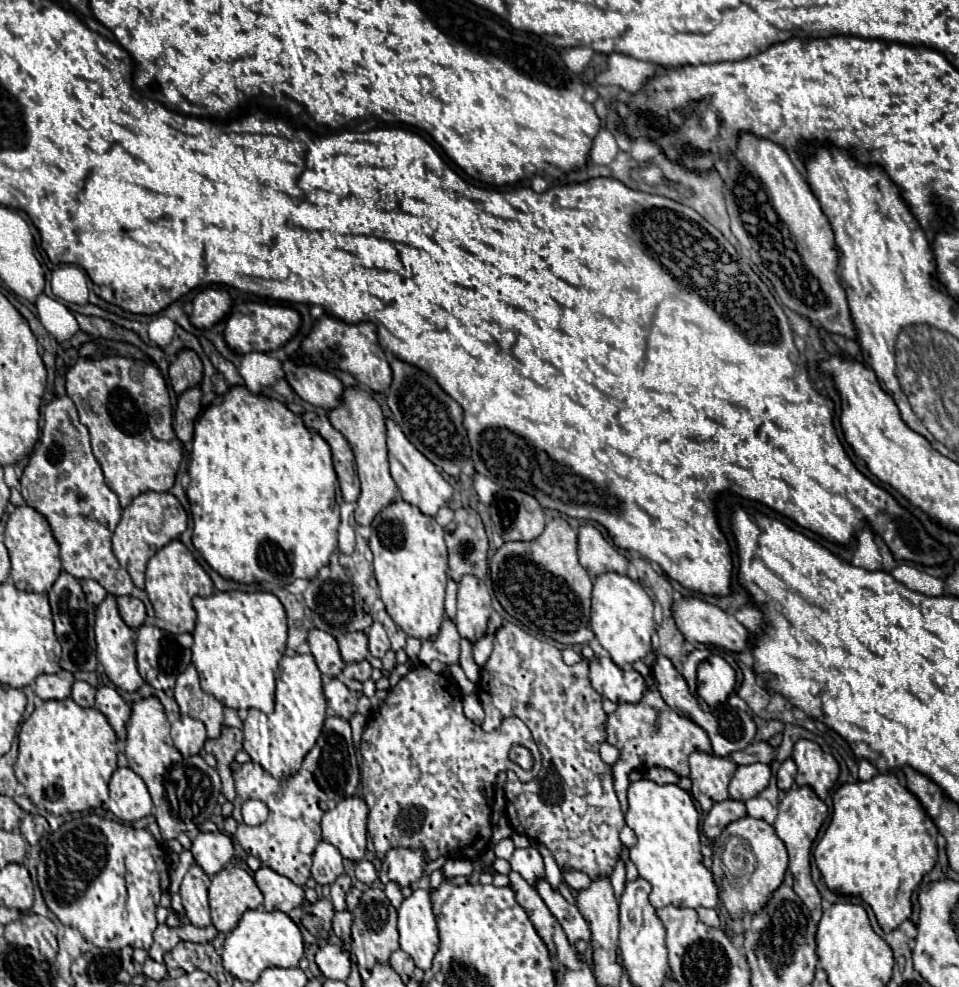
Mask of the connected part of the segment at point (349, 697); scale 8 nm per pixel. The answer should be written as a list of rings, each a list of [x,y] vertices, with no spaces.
[[[333,678],[325,684],[325,698],[327,698],[329,708],[333,708],[333,712],[339,718],[349,720],[357,712],[357,698],[337,678]]]

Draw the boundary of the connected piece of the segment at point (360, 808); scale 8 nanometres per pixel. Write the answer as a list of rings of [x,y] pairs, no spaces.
[[[353,796],[327,810],[321,820],[323,840],[333,844],[343,858],[359,862],[365,856],[367,842],[367,804]]]

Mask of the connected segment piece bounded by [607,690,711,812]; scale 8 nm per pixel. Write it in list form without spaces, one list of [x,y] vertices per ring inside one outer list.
[[[647,690],[639,704],[619,704],[619,708],[613,714],[609,714],[607,720],[607,742],[619,748],[621,752],[621,758],[613,764],[613,780],[623,812],[628,809],[627,790],[631,770],[643,772],[653,766],[661,766],[673,770],[679,776],[689,776],[689,754],[711,752],[711,742],[705,730],[689,718],[683,718],[677,712],[673,712],[663,702],[659,690]]]

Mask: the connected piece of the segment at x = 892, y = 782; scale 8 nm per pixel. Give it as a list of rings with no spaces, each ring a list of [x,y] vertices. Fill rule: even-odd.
[[[877,774],[869,782],[843,784],[833,794],[833,816],[823,838],[815,846],[813,858],[831,892],[845,896],[859,896],[877,916],[879,926],[885,932],[895,930],[911,916],[911,894],[927,872],[937,862],[937,828],[925,814],[919,800],[899,784],[893,774]]]

